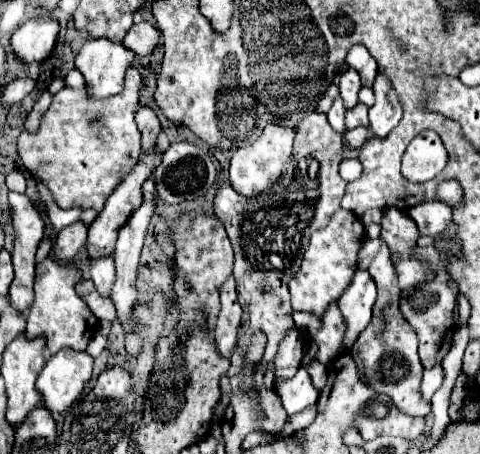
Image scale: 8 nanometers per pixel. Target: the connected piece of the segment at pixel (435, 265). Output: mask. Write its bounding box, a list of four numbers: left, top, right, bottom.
[400,246,458,368]

